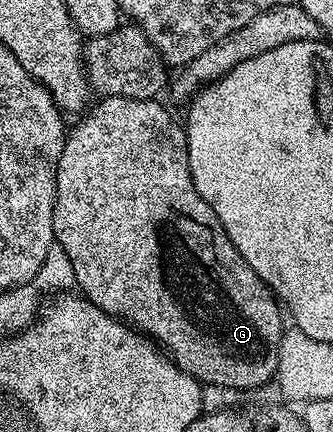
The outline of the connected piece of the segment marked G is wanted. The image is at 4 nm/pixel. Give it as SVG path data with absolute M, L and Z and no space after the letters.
M108 95L98 100L99 104L92 106L82 116L83 119L75 128L66 132L61 161L57 161L57 193L53 205L53 233L58 247L65 249L65 257L69 257L75 274L75 287L93 305L97 305L105 313L122 319L124 323L154 341L162 350L168 352L175 364L185 373L198 379L200 384L221 385L232 387L244 393L250 393L254 387L263 387L274 380L279 373L279 346L283 340L285 324L281 304L271 294L270 287L265 286L261 277L253 273L251 266L237 253L233 241L225 233L221 221L217 221L217 213L197 193L193 185L193 177L189 169L187 156L187 136L184 128L175 124L175 119L159 104L158 98L134 99L120 95Z

